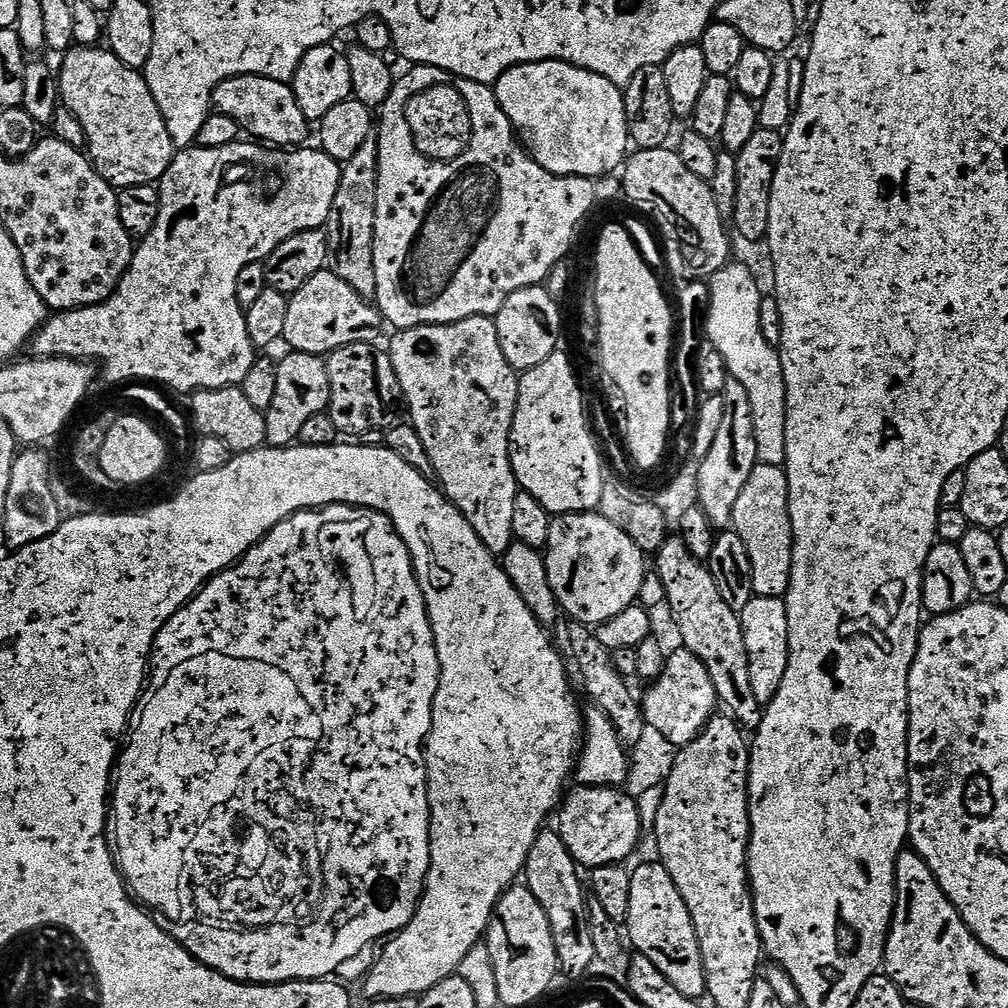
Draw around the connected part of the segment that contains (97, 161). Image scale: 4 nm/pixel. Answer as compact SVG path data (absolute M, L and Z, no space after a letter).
M76 46L63 53L64 65L58 68L58 87L63 107L70 111L82 122L82 130L86 141L86 152L92 161L92 165L98 170L102 178L106 178L113 188L129 188L139 184L155 185L166 174L174 155L174 145L170 138L170 130L166 130L166 121L162 118L162 110L158 110L158 102L154 102L154 94L150 94L150 86L146 86L143 75L137 69L126 66L114 53L104 46Z

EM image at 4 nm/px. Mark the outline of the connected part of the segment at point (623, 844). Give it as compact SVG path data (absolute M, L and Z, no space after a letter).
M576 786L565 795L559 809L558 831L566 850L576 859L581 869L624 864L636 852L640 844L639 806L637 799L626 791L612 786Z

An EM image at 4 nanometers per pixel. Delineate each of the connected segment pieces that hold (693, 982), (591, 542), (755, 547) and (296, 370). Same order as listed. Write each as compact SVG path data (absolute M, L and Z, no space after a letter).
M659 862L640 864L631 869L630 882L630 914L626 925L626 936L636 947L641 956L650 958L662 974L682 994L700 998L706 992L704 963L698 946L698 934L694 930L694 922L690 918L690 910L686 910L686 902L682 894L678 894L678 886L674 886L674 878Z
M596 510L571 512L565 516L555 517L550 524L550 538L544 561L550 574L550 586L561 609L567 615L569 612L569 617L573 621L587 626L605 624L607 620L614 618L614 614L622 614L622 610L637 603L646 571L645 553L618 526L614 526Z
M756 463L754 470L750 470L746 486L742 486L742 494L738 494L738 502L734 502L730 528L742 538L746 554L750 554L753 593L787 596L792 573L792 523L788 509L788 479L783 468Z
M305 352L287 353L284 361L276 365L277 386L274 400L266 411L266 438L274 448L287 448L295 445L301 433L302 426L315 415L328 411L330 402L330 374L328 365L323 359Z

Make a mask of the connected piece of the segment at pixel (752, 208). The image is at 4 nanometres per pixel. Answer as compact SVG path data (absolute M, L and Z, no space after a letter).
M759 127L750 142L735 153L737 162L737 194L734 212L730 219L731 227L744 240L763 241L770 226L770 190L776 173L776 163L784 152L784 137L779 131Z

